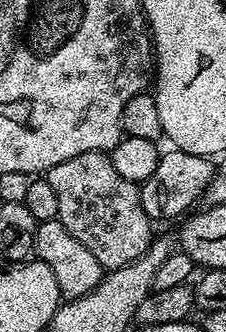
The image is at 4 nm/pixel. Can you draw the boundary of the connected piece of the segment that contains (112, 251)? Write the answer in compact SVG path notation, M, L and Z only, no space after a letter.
M96 150L71 156L71 160L63 160L63 164L55 164L55 168L47 171L47 177L59 204L56 221L61 222L83 248L91 251L102 268L118 270L137 262L139 256L147 252L155 237L154 223L147 212L143 212L138 183L123 180L123 176L115 172L108 153Z

